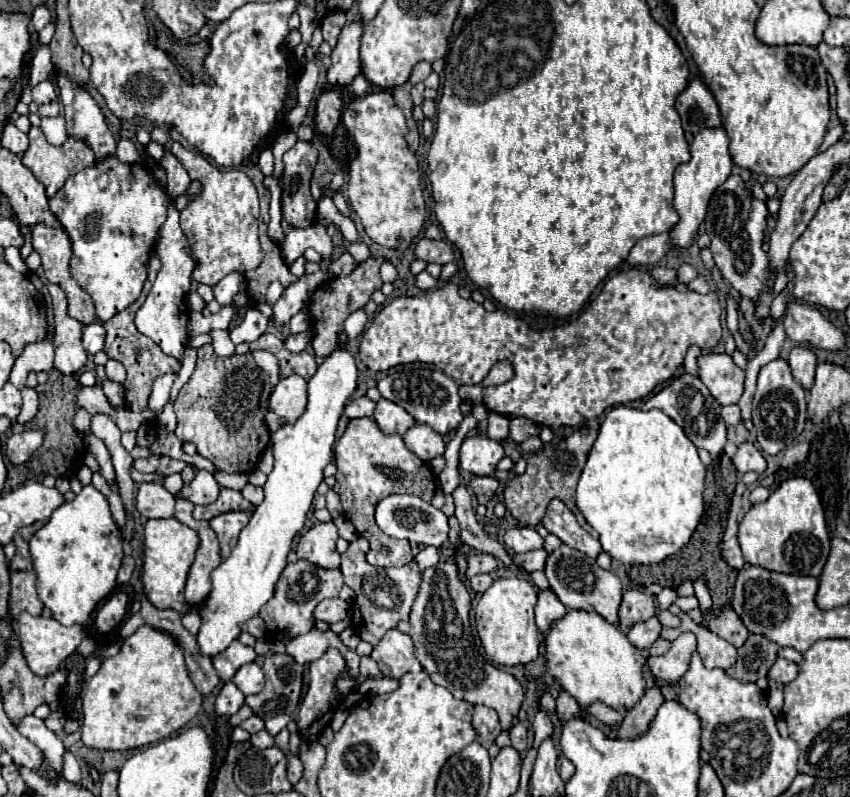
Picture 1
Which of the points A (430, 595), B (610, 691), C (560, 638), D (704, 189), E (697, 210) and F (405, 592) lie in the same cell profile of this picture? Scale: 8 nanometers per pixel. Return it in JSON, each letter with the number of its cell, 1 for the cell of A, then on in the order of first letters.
{"A":1,"B":2,"C":2,"D":3,"E":3,"F":4}

